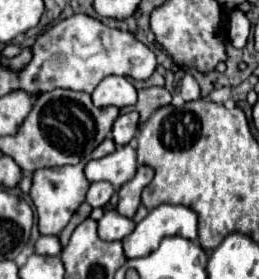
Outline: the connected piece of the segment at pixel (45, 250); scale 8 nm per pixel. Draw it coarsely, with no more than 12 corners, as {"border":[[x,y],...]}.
{"border":[[40,236],[34,252],[58,256],[62,252],[58,236]]}

